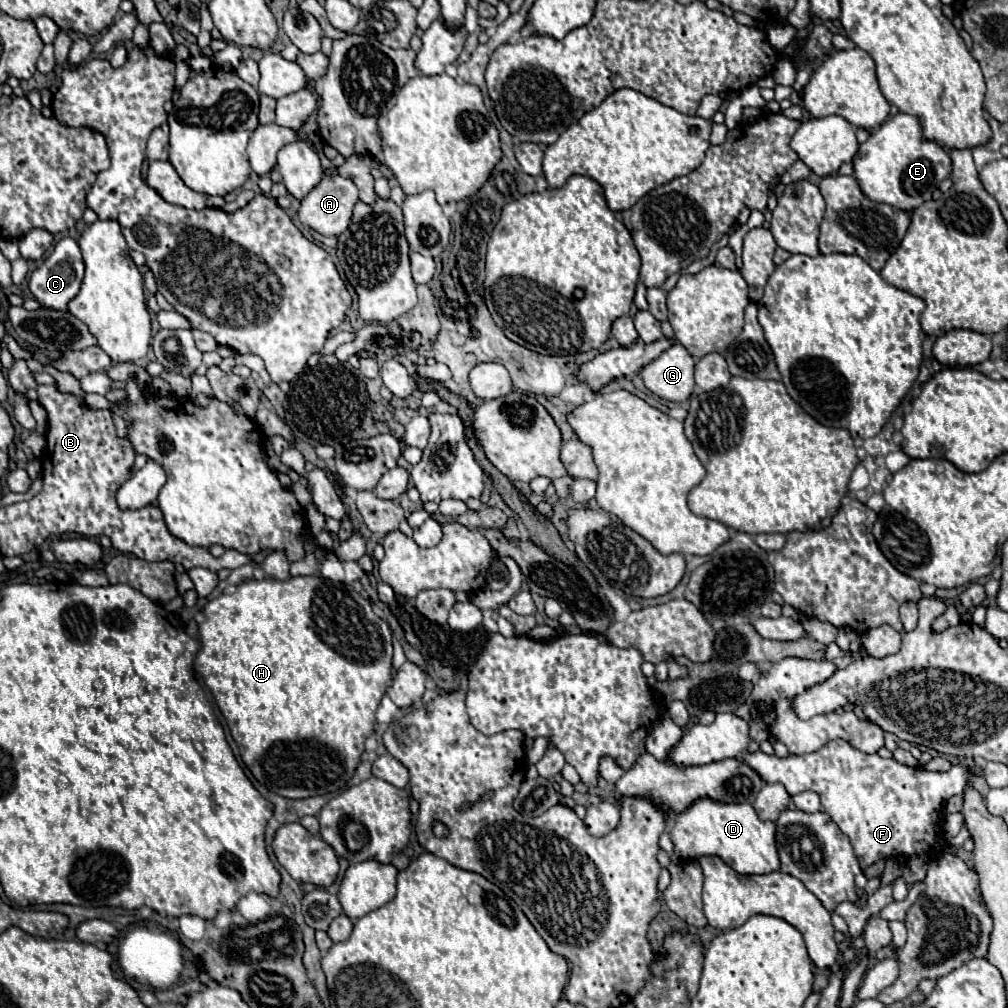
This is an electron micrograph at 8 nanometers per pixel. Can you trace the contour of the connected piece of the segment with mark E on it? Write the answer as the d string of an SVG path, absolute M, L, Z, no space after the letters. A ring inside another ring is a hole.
M897 113L873 131L871 137L859 147L853 167L861 191L871 201L883 201L897 209L911 211L931 199L941 181L951 175L953 163L945 147L937 147L937 143L921 139L921 121L915 115Z

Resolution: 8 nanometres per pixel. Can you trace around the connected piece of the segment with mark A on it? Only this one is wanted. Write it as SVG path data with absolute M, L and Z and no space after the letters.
M325 175L301 201L299 219L303 225L309 225L325 237L339 237L351 225L357 201L357 187L351 179L341 175Z

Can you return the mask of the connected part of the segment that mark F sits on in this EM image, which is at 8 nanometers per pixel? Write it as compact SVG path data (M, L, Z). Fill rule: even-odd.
M843 739L829 741L809 755L767 755L763 751L743 751L743 763L753 767L765 783L781 783L789 795L813 791L821 797L825 811L837 827L849 837L861 869L887 857L935 855L943 851L943 843L935 843L941 835L941 809L953 795L963 795L973 775L983 777L979 765L955 763L949 773L929 773L919 767L907 767L895 759L883 759L857 751Z

